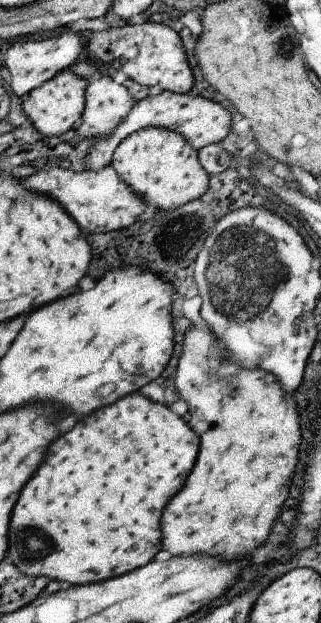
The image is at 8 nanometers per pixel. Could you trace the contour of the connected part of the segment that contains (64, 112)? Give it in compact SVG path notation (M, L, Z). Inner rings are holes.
M63 70L57 72L51 80L47 80L43 86L35 88L33 92L29 92L23 98L23 112L27 116L27 120L31 120L31 124L47 138L53 136L61 136L65 132L69 132L69 128L75 128L83 116L85 110L85 96L87 96L87 86L89 80L77 76L73 70Z

